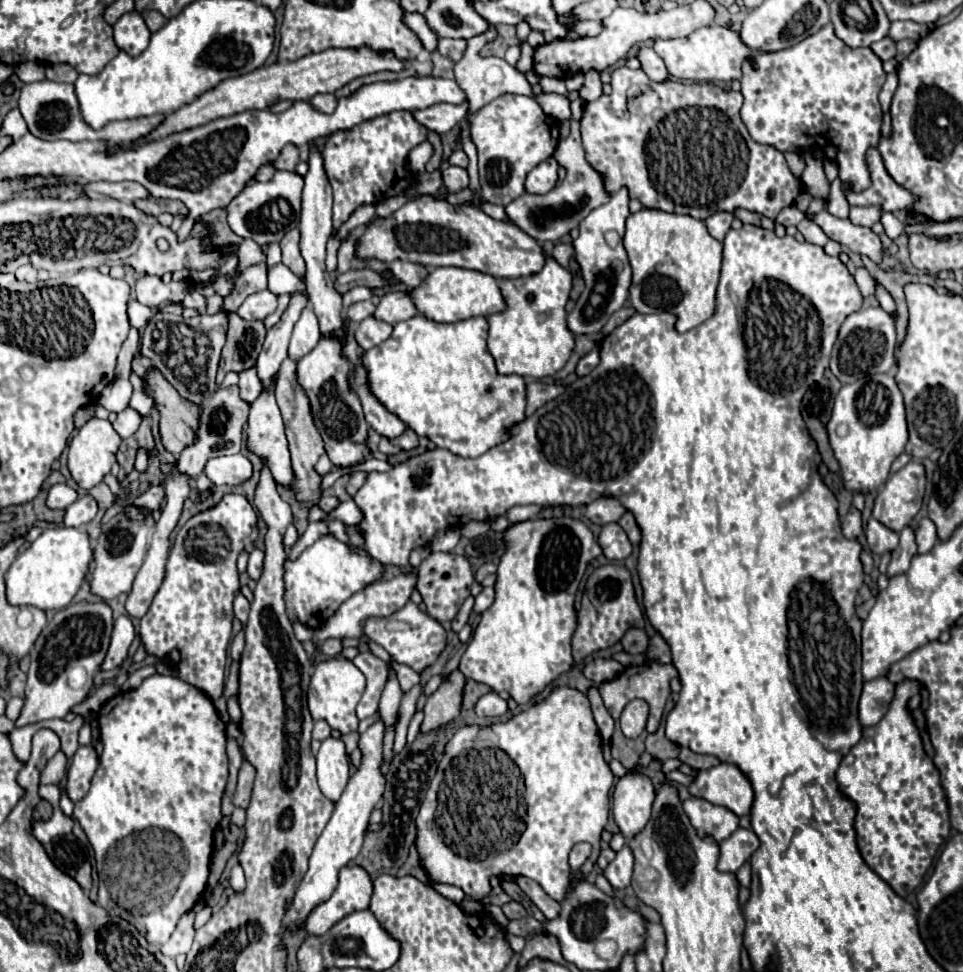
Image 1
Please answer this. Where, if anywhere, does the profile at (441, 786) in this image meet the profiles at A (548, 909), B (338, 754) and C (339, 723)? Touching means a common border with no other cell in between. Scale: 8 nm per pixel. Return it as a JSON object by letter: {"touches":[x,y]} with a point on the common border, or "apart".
{"A":{"touches":[540,887]},"B":"apart","C":"apart"}

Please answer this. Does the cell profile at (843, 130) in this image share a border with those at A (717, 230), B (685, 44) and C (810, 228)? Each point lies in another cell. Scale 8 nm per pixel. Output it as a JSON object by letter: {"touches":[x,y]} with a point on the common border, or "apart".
{"A":"apart","B":{"touches":[741,65]},"C":"apart"}

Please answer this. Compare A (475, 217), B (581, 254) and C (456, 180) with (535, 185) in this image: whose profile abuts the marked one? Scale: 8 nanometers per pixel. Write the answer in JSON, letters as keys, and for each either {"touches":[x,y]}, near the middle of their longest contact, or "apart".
{"A":"apart","B":"apart","C":"apart"}

